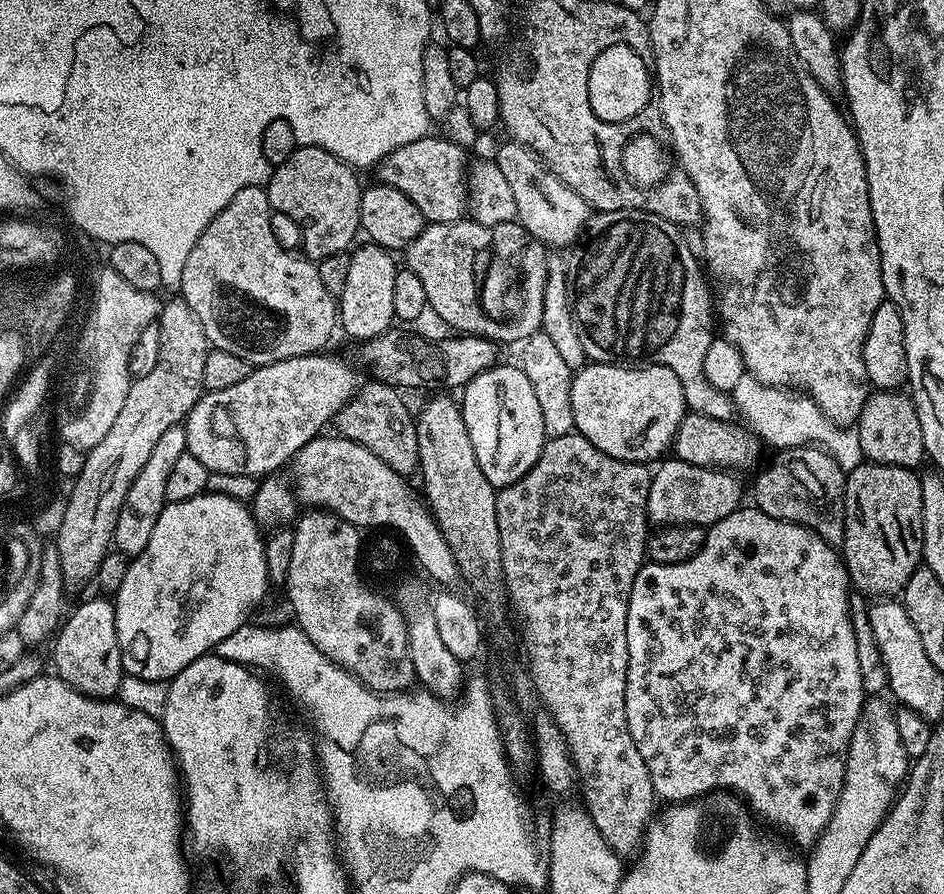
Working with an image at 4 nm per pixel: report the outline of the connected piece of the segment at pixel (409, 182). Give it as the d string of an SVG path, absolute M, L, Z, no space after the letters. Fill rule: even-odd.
M429 134L395 148L384 156L378 164L379 179L385 184L394 186L410 198L410 202L420 200L418 208L422 210L425 221L433 224L450 224L461 219L456 208L462 212L466 208L466 182L464 175L466 164L462 162L461 145L452 144L439 135Z

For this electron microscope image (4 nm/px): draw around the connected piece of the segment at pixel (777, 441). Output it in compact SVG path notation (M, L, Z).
M752 382L749 385L749 394L756 396L757 402L760 403L760 409L756 412L756 428L754 427L755 435L759 439L761 436L768 443L774 444L774 448L778 450L791 447L820 448L826 454L830 454L830 458L834 458L834 462L838 462L838 466L846 474L865 463L858 434L827 420L812 400L800 394L789 394L778 388L770 388L766 384Z

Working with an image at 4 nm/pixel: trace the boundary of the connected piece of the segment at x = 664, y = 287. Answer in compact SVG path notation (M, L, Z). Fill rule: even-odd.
M628 214L623 218L613 219L616 221L593 242L580 273L574 276L574 311L585 357L592 362L651 362L666 366L682 382L688 412L732 420L733 397L710 386L702 370L702 358L714 339L714 297L697 253L692 253L687 238L680 233L683 231L662 216Z

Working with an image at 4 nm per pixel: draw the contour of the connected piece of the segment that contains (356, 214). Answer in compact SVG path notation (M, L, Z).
M297 147L286 162L275 165L266 180L268 201L273 213L289 216L304 235L305 257L319 262L325 256L348 252L360 227L362 183L351 164L321 148Z

